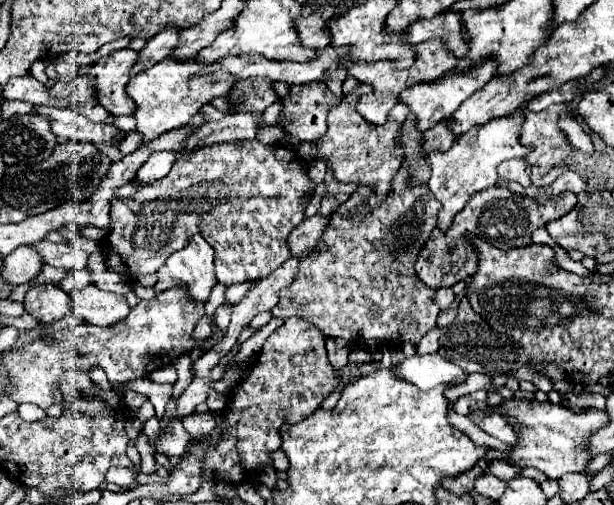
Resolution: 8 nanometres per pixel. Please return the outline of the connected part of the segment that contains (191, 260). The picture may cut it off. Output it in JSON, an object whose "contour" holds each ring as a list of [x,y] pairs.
{"contour":[[[194,234],[184,250],[172,254],[172,258],[168,258],[158,270],[154,290],[164,292],[174,286],[186,286],[194,300],[206,302],[214,284],[214,248],[202,238],[202,234]]]}

